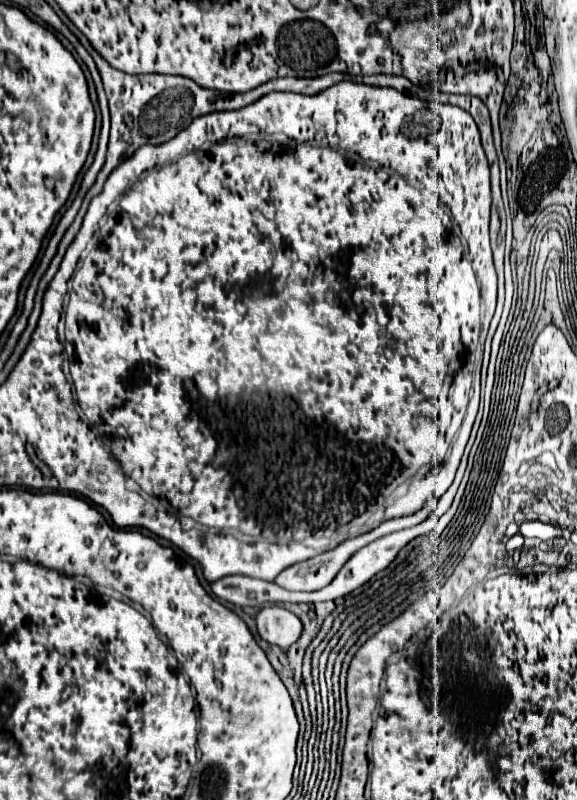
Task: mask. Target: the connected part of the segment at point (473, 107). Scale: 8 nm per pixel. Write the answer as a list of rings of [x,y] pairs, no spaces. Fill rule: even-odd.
[[[458,95],[458,107],[466,109],[478,129],[480,129],[480,135],[482,135],[482,145],[484,145],[484,151],[486,151],[486,157],[490,161],[492,167],[498,169],[496,165],[496,149],[494,149],[494,139],[492,139],[492,123],[490,123],[490,113],[488,113],[488,107],[478,99],[478,97],[472,97],[472,95]]]

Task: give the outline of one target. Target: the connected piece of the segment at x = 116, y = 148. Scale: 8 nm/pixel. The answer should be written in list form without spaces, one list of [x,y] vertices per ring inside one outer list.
[[[88,43],[86,45],[88,53],[92,55],[92,59],[96,61],[96,67],[100,71],[106,95],[108,95],[108,103],[110,103],[110,117],[112,117],[112,127],[110,127],[110,141],[108,141],[108,153],[106,153],[106,163],[100,169],[96,183],[90,187],[90,191],[86,193],[82,207],[88,209],[88,203],[94,195],[98,195],[102,191],[104,181],[108,179],[108,175],[112,173],[112,169],[128,159],[136,147],[142,147],[146,143],[158,145],[168,141],[170,137],[174,137],[180,129],[186,129],[194,117],[200,115],[208,115],[214,111],[232,111],[232,109],[240,109],[246,107],[248,103],[254,103],[256,99],[272,93],[272,91],[294,91],[294,93],[304,93],[304,95],[312,95],[312,93],[320,93],[344,79],[348,81],[360,81],[366,85],[380,85],[380,87],[394,87],[402,93],[408,95],[416,95],[420,91],[418,85],[410,83],[406,77],[398,77],[398,75],[366,75],[366,77],[352,77],[352,75],[342,75],[342,73],[328,73],[322,77],[312,77],[312,79],[302,79],[302,77],[280,77],[280,79],[272,79],[252,91],[246,93],[220,93],[214,89],[204,89],[200,85],[196,85],[192,79],[188,77],[180,77],[180,75],[128,75],[124,71],[114,69],[106,59],[100,57],[100,53]]]

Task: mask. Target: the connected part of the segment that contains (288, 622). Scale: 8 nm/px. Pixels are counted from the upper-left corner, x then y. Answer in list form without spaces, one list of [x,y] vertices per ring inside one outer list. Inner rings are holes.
[[[280,605],[264,607],[256,615],[256,623],[258,623],[260,637],[282,649],[294,645],[302,635],[302,621],[292,611]]]

